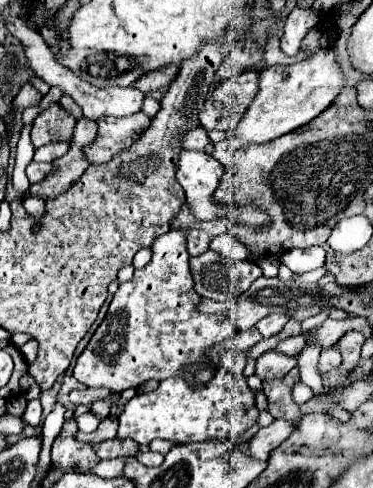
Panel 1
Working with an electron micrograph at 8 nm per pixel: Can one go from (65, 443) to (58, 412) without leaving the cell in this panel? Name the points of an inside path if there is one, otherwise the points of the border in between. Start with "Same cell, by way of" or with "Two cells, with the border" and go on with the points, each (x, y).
Two cells, with the border (52, 468), (52, 460), (50, 455), (51, 448), (53, 442), (55, 441), (55, 438), (61, 433), (63, 424), (66, 422), (66, 420)

